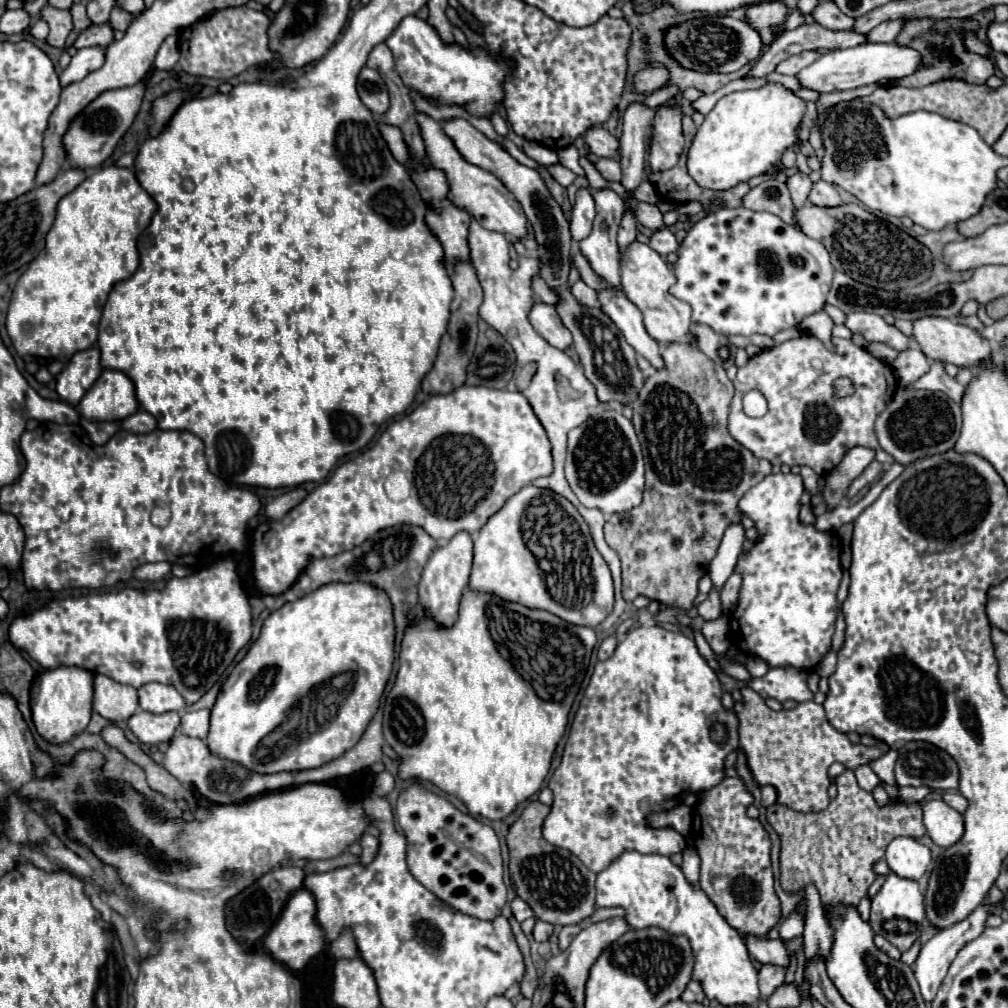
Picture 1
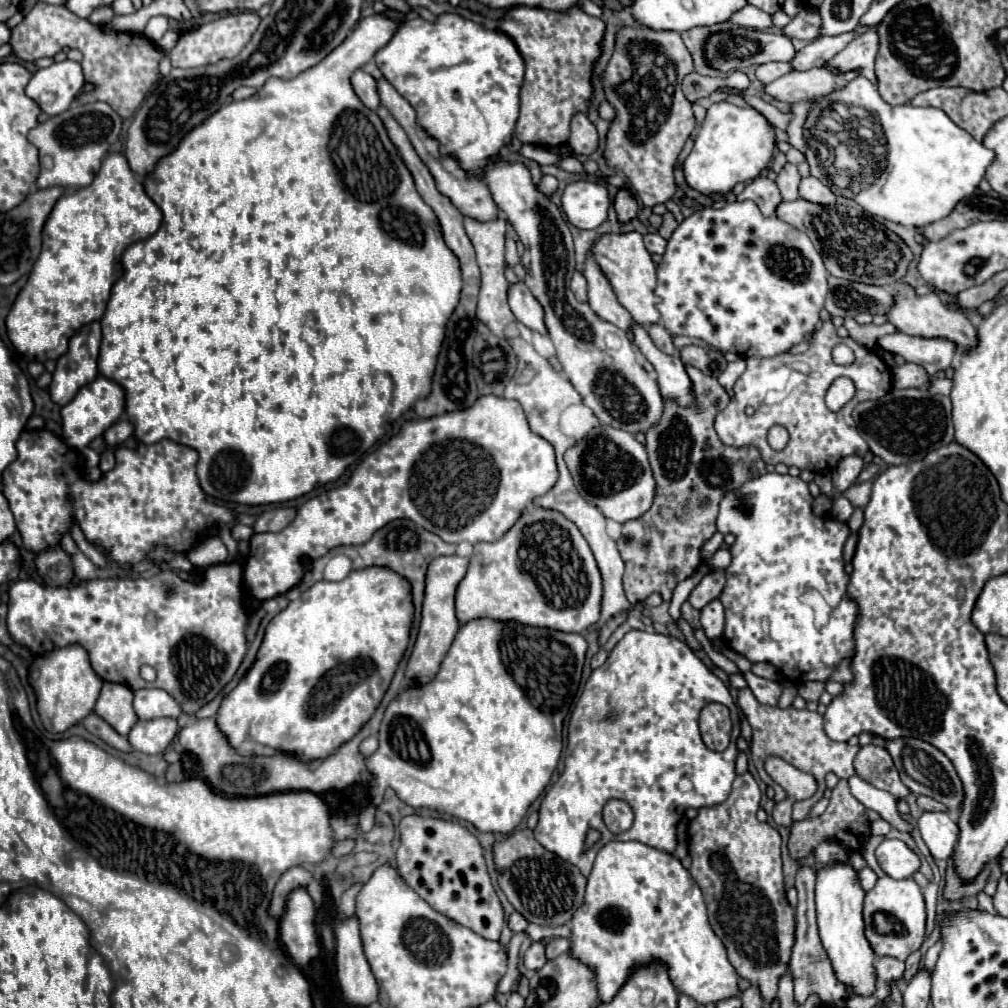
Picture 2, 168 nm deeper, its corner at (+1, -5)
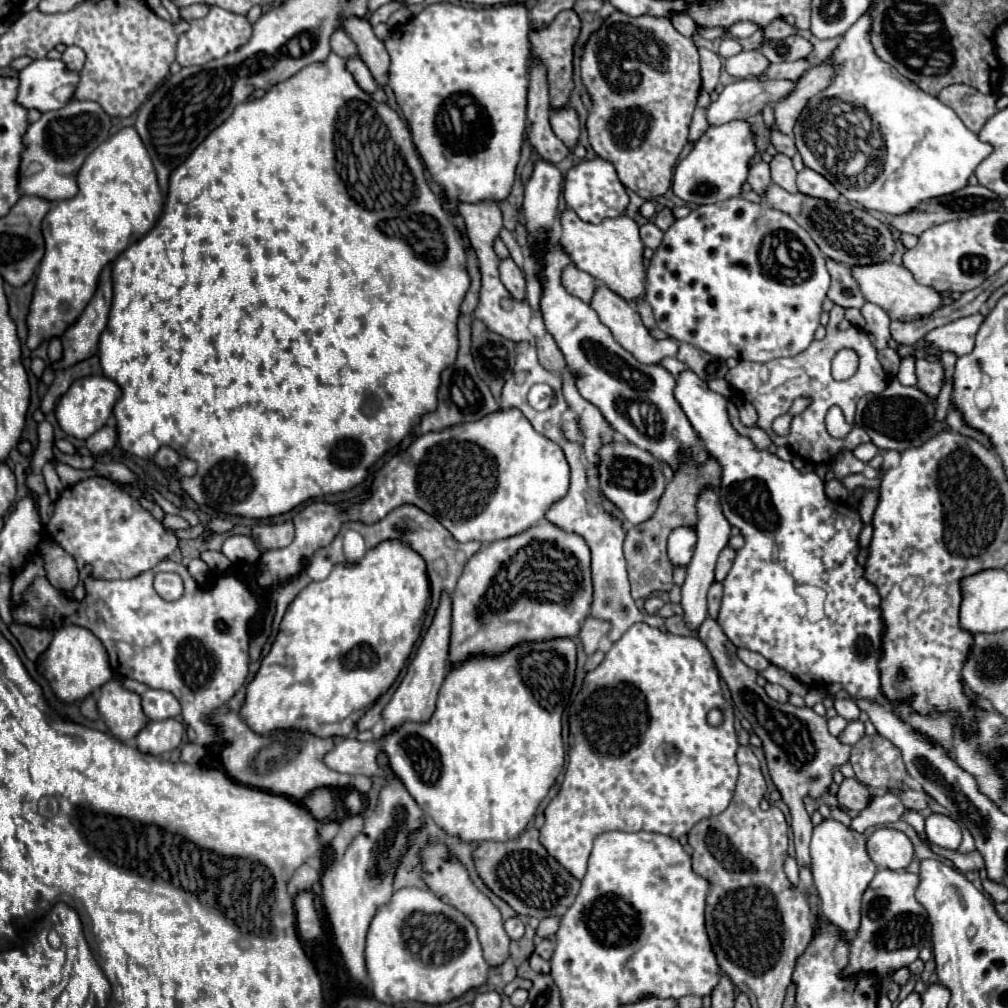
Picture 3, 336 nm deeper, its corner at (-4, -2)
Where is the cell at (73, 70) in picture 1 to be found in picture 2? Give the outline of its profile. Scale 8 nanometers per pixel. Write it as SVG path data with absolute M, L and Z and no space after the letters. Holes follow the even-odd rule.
M63 60L37 70L31 76L25 94L39 104L41 112L45 112L47 116L55 116L71 106L81 86L83 86L81 64L73 60Z

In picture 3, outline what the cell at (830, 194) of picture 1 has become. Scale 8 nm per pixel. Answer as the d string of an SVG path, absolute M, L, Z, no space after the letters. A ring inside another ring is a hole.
M804 169L798 173L798 191L810 197L818 197L824 201L836 201L840 197L840 193L832 187L830 181L826 181L820 173L812 171L812 169Z

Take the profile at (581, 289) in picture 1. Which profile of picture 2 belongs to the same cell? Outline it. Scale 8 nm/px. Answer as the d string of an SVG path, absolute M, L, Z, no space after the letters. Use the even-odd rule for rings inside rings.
M577 270L573 274L573 278L571 278L571 290L573 290L573 294L575 294L575 298L579 302L587 302L587 280L585 280L583 272Z

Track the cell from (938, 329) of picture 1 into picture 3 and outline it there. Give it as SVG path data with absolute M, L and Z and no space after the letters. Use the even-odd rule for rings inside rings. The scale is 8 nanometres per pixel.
M892 261L870 267L852 267L852 275L860 283L864 299L880 305L894 321L922 319L936 313L942 307L942 295L934 287L924 287L914 279L914 275L906 267L894 265Z

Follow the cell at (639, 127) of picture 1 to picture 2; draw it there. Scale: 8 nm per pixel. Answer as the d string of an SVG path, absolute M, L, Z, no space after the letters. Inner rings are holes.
M619 190L619 194L615 196L615 204L613 204L613 206L615 206L617 216L619 216L621 222L629 222L629 220L635 218L637 212L639 212L637 200L635 200L629 192L625 192L625 190Z

